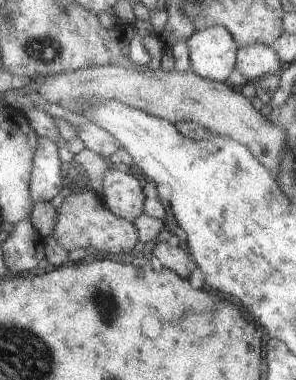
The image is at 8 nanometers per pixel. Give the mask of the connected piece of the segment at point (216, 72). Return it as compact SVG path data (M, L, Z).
M220 25L194 30L186 39L189 67L197 77L223 82L233 68L237 46Z

